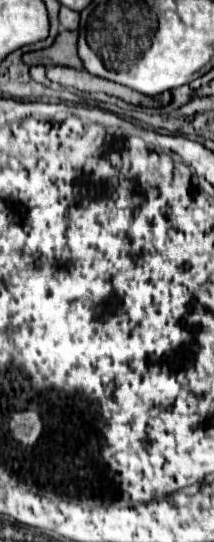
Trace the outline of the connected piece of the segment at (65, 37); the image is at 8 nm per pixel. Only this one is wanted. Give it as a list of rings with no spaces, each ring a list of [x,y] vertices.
[[[60,31],[56,41],[52,43],[52,47],[48,47],[46,51],[38,51],[36,53],[38,57],[32,55],[32,63],[28,63],[28,65],[34,65],[34,61],[44,61],[44,63],[50,61],[52,65],[82,69],[82,61],[78,59],[78,53],[76,53],[76,41],[78,41],[76,31]]]

